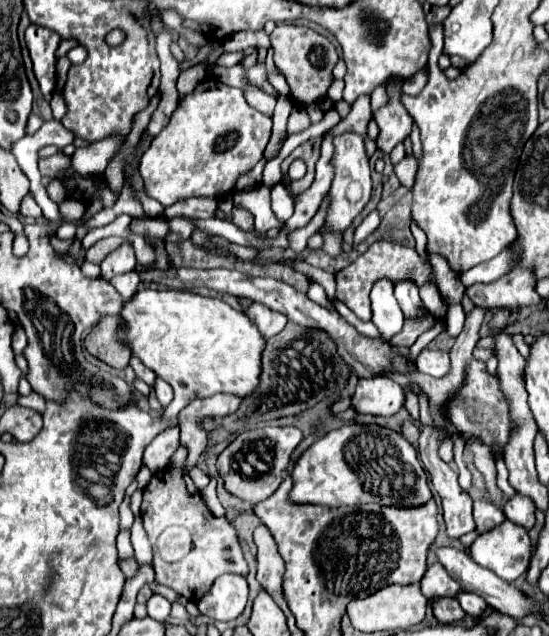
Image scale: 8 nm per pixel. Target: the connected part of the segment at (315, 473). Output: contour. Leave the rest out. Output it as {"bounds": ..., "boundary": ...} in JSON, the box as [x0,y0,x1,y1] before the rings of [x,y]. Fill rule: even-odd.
{"bounds":[290,424,432,506],"boundary":[[[344,424],[342,428],[330,430],[326,436],[316,440],[308,450],[300,454],[292,470],[292,490],[290,502],[318,504],[318,506],[356,506],[366,502],[378,502],[382,506],[424,506],[432,492],[426,484],[426,472],[420,466],[414,446],[396,430],[378,424]]]}

